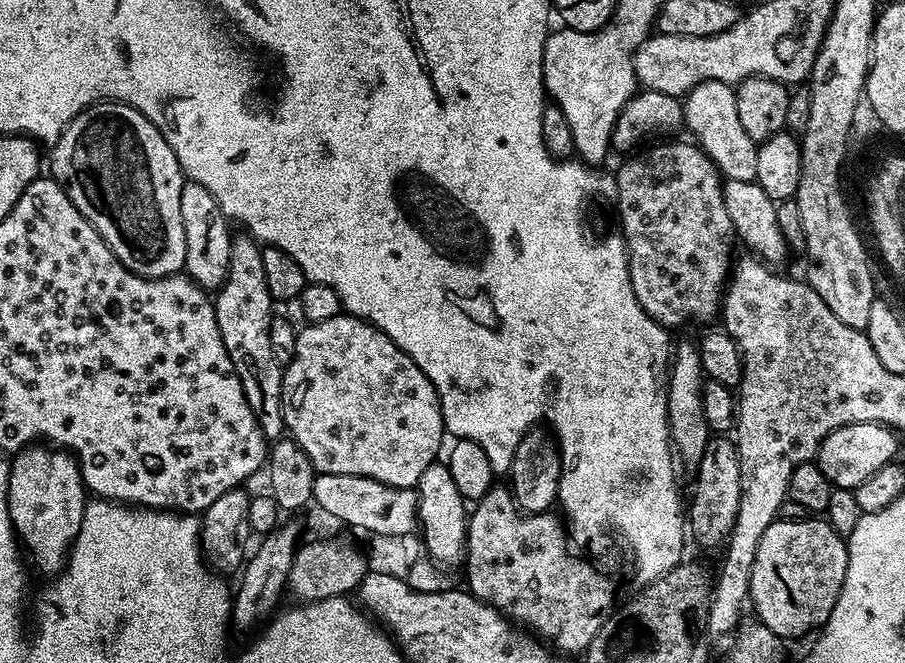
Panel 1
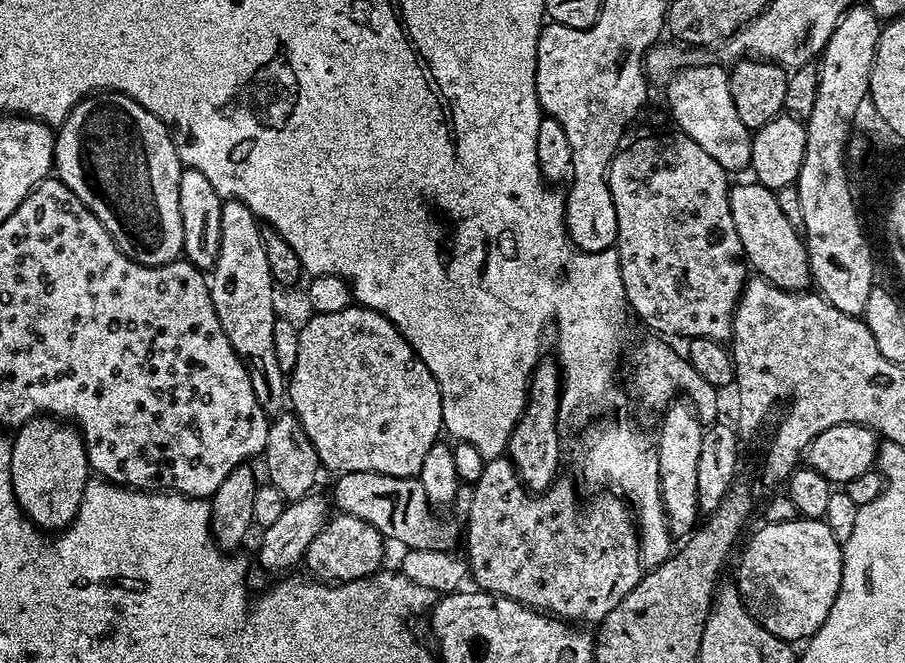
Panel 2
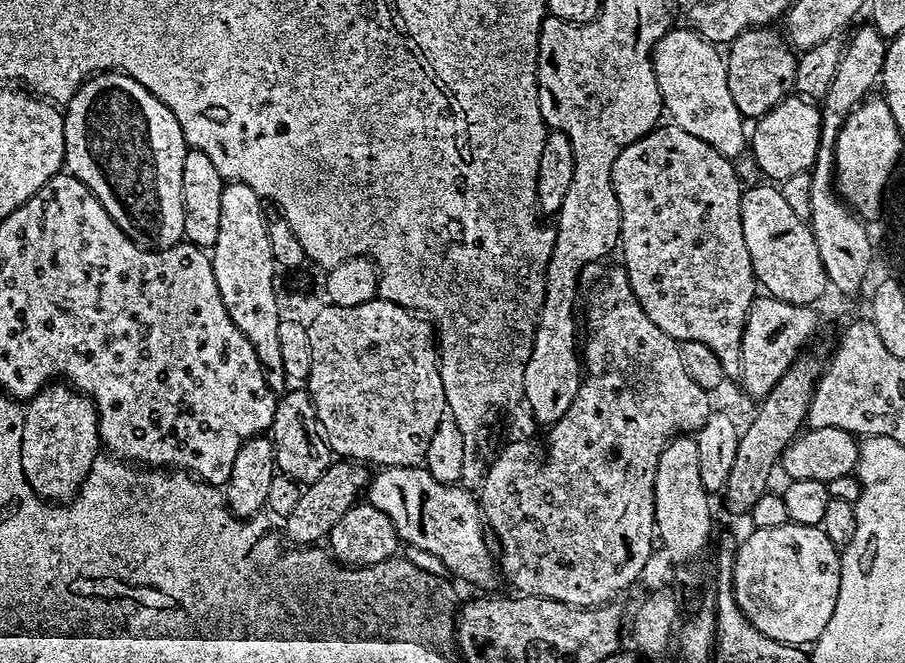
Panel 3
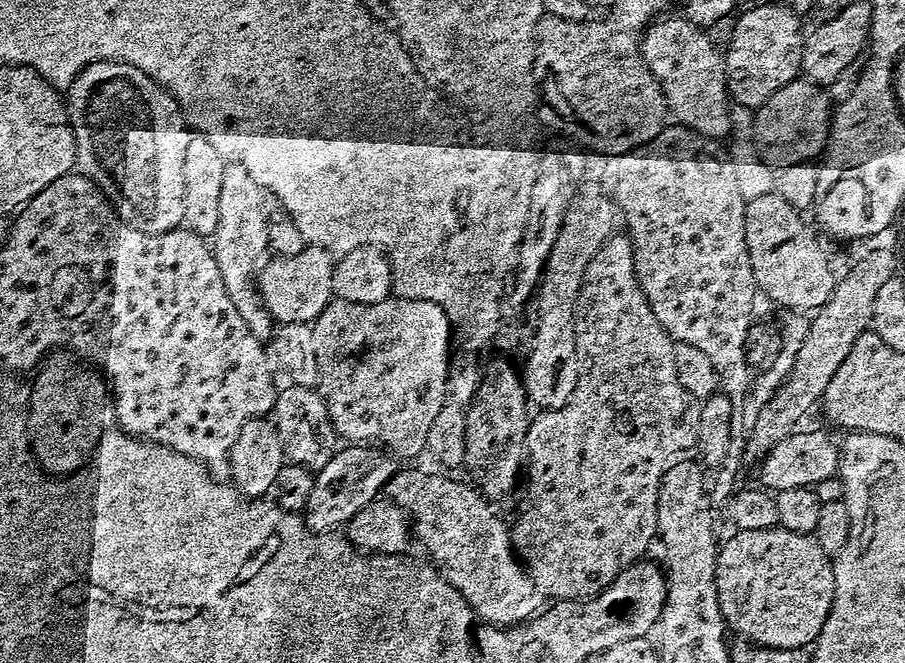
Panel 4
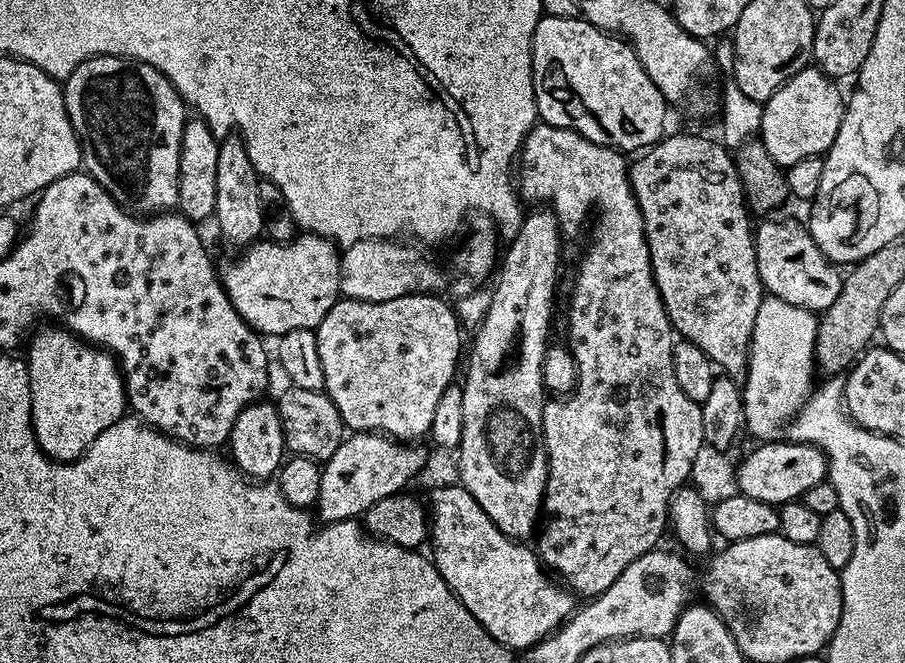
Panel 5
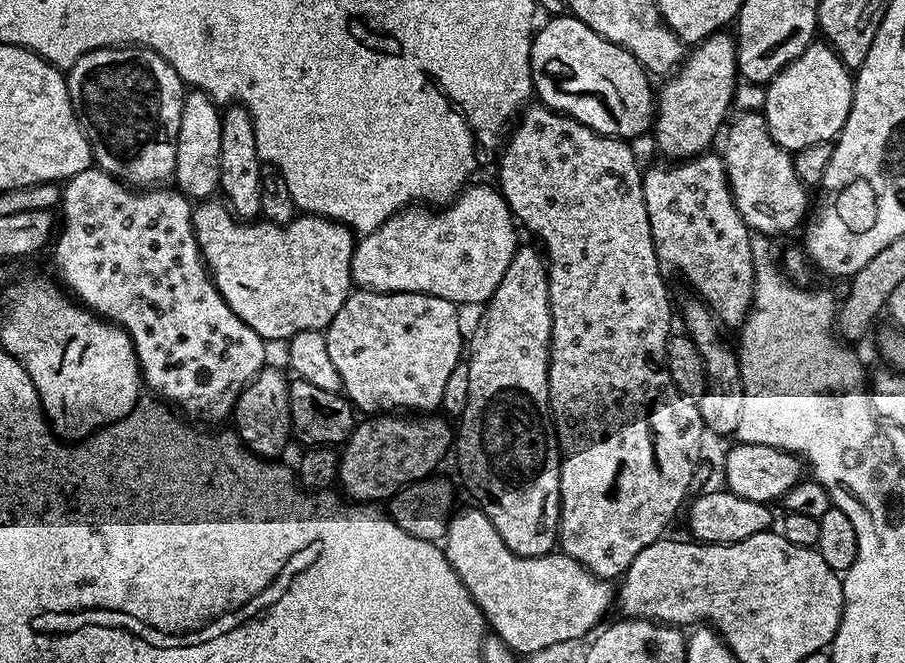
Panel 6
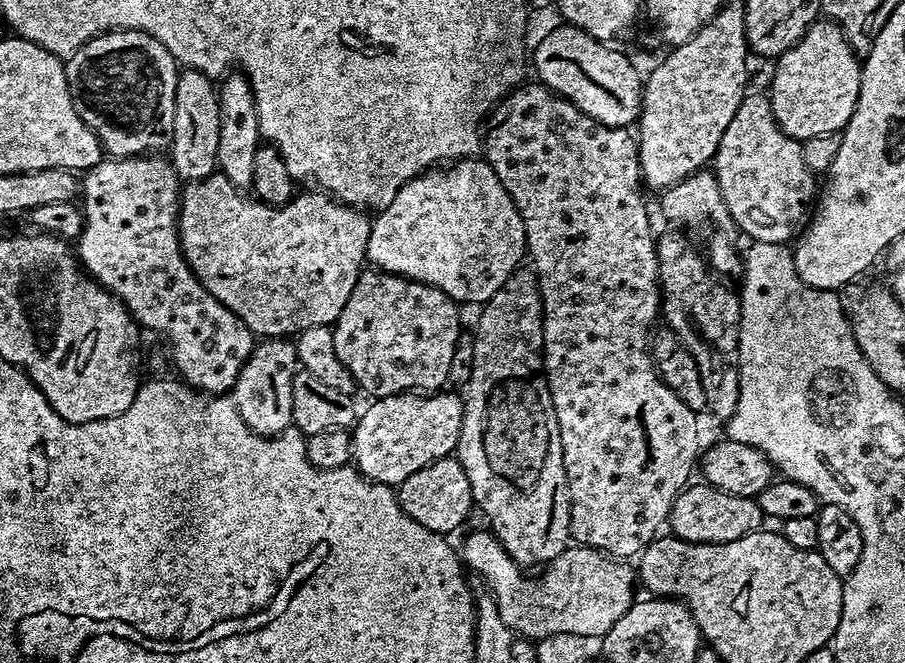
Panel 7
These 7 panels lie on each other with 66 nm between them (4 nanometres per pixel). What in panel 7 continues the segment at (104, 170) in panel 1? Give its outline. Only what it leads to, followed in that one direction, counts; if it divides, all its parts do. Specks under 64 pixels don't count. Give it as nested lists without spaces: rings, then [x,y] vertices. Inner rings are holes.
[[[129,28],[104,32],[67,57],[64,73],[78,118],[82,118],[84,125],[100,139],[101,149],[109,157],[139,156],[149,150],[169,147],[174,130],[174,86],[178,65],[158,38]]]

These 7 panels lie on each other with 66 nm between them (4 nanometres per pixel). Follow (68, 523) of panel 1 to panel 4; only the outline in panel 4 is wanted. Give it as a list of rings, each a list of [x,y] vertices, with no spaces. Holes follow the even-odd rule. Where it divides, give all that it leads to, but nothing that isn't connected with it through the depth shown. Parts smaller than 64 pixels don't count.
[[[57,350],[35,369],[36,381],[31,381],[28,394],[28,434],[32,454],[45,472],[59,478],[70,476],[92,458],[102,434],[113,427],[114,409],[108,381],[97,369],[81,362],[64,350]]]

